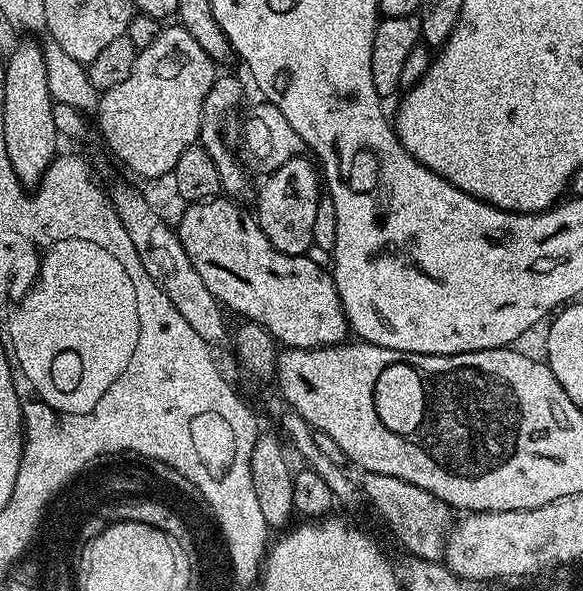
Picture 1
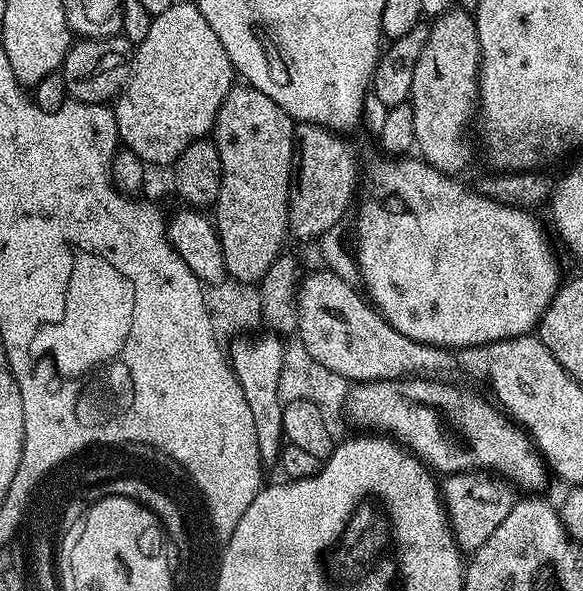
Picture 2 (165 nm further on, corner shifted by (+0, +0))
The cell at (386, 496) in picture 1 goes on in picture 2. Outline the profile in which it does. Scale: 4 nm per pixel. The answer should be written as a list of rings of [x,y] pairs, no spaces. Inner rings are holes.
[[[487,470],[445,475],[439,490],[448,522],[452,526],[452,534],[456,537],[456,546],[464,554],[476,552],[478,546],[482,546],[482,542],[486,542],[486,538],[498,530],[518,499],[517,489],[509,481]]]

